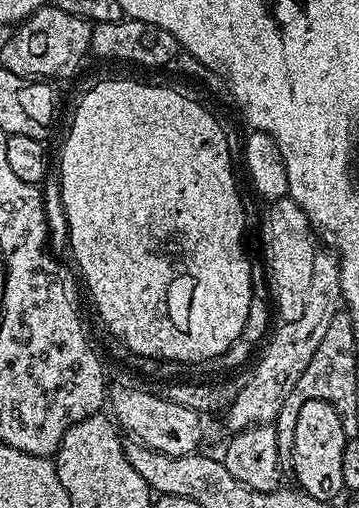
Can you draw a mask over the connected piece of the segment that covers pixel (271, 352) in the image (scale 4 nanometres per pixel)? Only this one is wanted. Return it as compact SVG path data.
M331 248L316 249L313 256L313 273L305 295L305 308L301 316L297 316L297 320L276 325L275 335L274 330L270 335L271 343L269 338L262 347L263 359L256 364L251 379L248 377L244 381L241 392L237 392L237 400L233 400L233 404L225 410L227 426L231 432L274 423L274 418L279 413L284 413L287 393L291 391L293 384L297 384L297 380L301 380L301 372L309 368L309 360L313 360L329 323L332 322L333 316L340 314L343 305L339 256Z

